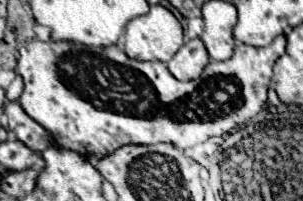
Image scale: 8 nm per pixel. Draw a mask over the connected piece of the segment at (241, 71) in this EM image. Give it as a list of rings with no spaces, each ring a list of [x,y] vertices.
[[[277,36],[265,48],[255,48],[239,42],[229,60],[209,62],[199,80],[181,82],[167,70],[163,62],[131,60],[117,44],[101,48],[97,52],[75,42],[27,40],[19,48],[21,56],[17,72],[23,78],[23,94],[19,98],[19,104],[35,122],[49,130],[61,148],[85,156],[95,167],[105,152],[113,152],[113,148],[121,148],[121,144],[171,142],[177,148],[189,148],[197,142],[205,142],[211,136],[223,136],[225,132],[245,126],[267,104],[271,68],[283,52],[285,36]]]

